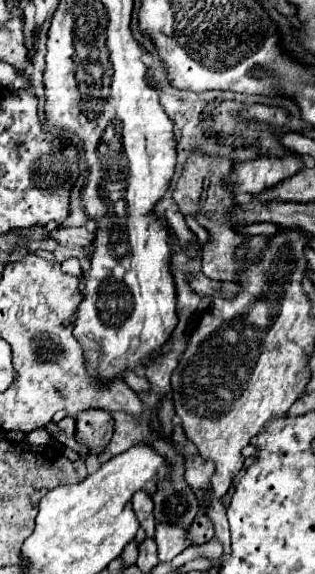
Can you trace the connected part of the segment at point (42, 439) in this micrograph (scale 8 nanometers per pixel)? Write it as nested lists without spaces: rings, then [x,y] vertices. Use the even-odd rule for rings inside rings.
[[[36,429],[36,431],[32,431],[32,433],[26,433],[24,435],[24,443],[30,443],[30,445],[46,445],[48,441],[50,441],[50,437],[52,435],[48,435],[48,431],[46,429]]]

